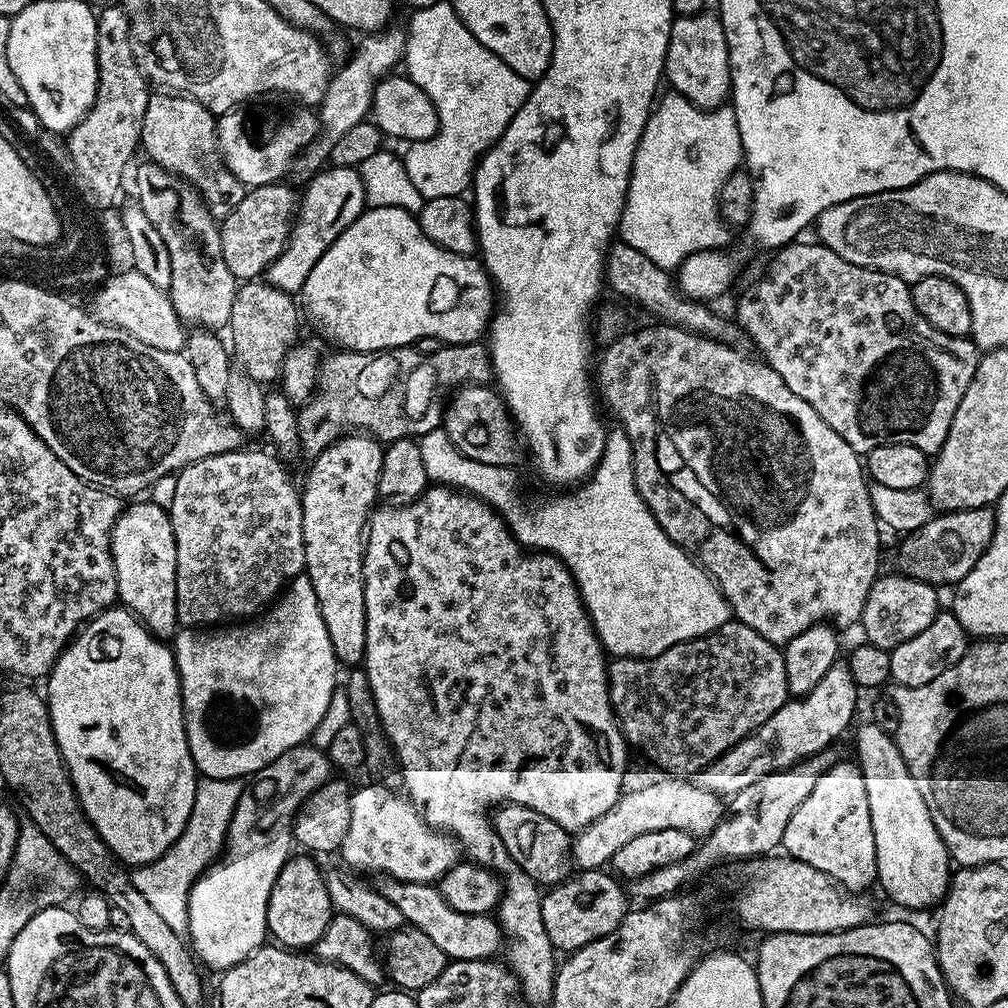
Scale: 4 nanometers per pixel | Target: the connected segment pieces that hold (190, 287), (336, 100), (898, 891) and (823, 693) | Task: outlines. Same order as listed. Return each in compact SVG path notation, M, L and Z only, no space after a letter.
M144 162L136 172L136 196L141 210L154 222L170 253L170 286L166 291L178 318L196 328L227 329L238 281L222 258L220 224L210 214L204 199L181 176L151 162Z
M390 26L363 35L352 58L345 64L340 73L333 75L328 82L328 89L318 105L318 120L322 131L309 142L300 155L296 157L290 176L301 182L307 182L329 163L329 156L334 144L358 122L367 119L371 113L374 88L378 81L388 76L401 63L405 52L407 33L400 27Z
M865 722L856 732L854 760L864 775L866 798L870 802L879 887L884 887L885 894L904 908L939 905L950 887L950 857L896 740L877 724Z
M837 662L830 666L830 670L826 670L826 675L820 679L818 686L814 686L814 690L805 696L789 699L787 704L766 718L766 722L762 722L762 726L758 726L745 740L697 772L695 784L702 790L710 790L710 794L730 798L766 774L786 770L800 760L809 760L825 748L833 747L837 743L835 740L847 730L856 712L856 695L858 689L851 667L847 663Z

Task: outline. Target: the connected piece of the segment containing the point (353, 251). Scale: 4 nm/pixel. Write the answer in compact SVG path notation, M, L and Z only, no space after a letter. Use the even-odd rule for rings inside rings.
M382 206L381 208L369 207L342 234L338 234L336 241L314 262L314 270L310 270L310 278L306 278L302 289L302 312L308 320L329 340L341 349L350 352L385 352L388 348L407 348L415 345L417 340L422 338L438 338L445 345L449 344L474 344L487 333L494 315L494 285L488 269L484 267L479 259L472 256L459 256L426 238L420 229L420 221L405 209L394 206Z

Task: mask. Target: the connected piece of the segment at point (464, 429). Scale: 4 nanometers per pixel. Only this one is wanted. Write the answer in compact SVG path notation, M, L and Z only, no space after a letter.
M466 384L455 389L451 393L444 409L442 427L444 433L450 438L450 442L454 442L456 449L466 458L474 458L478 462L498 466L499 468L515 465L516 440L518 444L518 436L514 431L514 421L503 399L491 387L483 384Z

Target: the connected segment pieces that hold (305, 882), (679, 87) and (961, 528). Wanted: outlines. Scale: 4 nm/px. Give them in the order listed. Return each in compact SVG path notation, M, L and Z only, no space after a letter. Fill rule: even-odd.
M289 855L288 861L282 866L282 870L270 890L270 902L266 910L266 922L268 923L268 936L277 945L289 950L308 950L318 942L318 938L322 936L326 930L326 926L332 921L334 909L332 899L328 893L328 882L325 873L323 871L320 873L320 868L312 861L315 859L311 855L296 855Z
M705 10L693 16L676 16L672 22L668 49L664 59L664 76L672 85L671 91L684 96L696 108L711 110L719 108L729 99L732 86L732 71L728 61L728 47L726 46L726 30L722 30L722 22L715 11Z
M991 507L959 508L956 512L941 511L933 515L926 526L903 537L900 556L908 560L907 575L915 580L925 580L933 586L959 584L962 578L966 578L966 574L970 574L970 570L974 570L974 562L978 562L978 558L982 558L990 546L995 525L996 513Z

